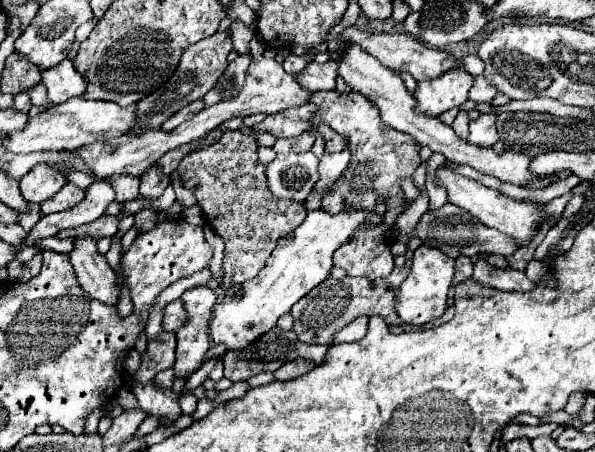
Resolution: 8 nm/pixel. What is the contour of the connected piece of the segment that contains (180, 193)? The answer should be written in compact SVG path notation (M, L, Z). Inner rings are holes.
M177 172L173 174L173 184L171 184L171 186L173 186L175 194L177 194L177 202L183 204L183 208L191 208L191 204L197 204L197 198L195 198L187 188L181 186L181 180L179 180Z

